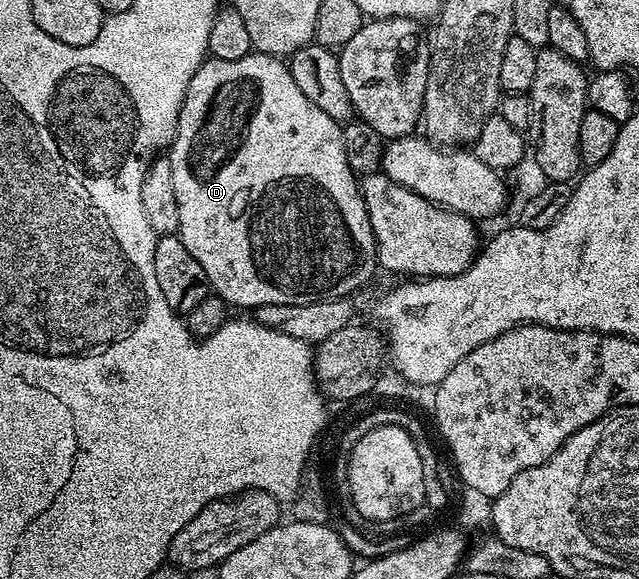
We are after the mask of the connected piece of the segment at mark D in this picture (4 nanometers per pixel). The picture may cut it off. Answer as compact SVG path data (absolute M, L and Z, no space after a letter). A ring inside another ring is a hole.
M254 52L239 60L216 60L210 58L202 63L196 70L196 74L186 91L186 97L178 115L178 128L174 131L174 142L168 148L168 159L172 166L172 187L176 189L176 206L180 206L180 226L178 227L177 235L181 236L184 246L188 246L188 254L192 254L192 258L196 258L196 262L200 262L200 266L204 266L204 274L208 274L208 282L210 283L213 295L219 296L221 300L225 300L227 305L234 307L235 304L238 308L253 310L260 306L268 306L269 304L311 304L321 300L350 298L355 295L353 292L357 288L364 287L373 278L374 271L379 271L380 265L376 242L372 234L372 222L368 222L368 210L364 206L359 177L350 168L349 160L346 157L343 129L340 127L339 121L328 118L328 114L324 114L324 110L320 110L320 106L316 106L316 102L309 100L303 91L300 90L300 86L296 84L296 78L292 78L289 63L285 59L276 56L266 56L263 52Z

